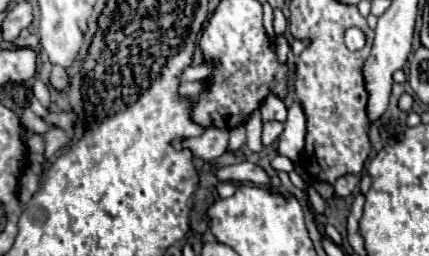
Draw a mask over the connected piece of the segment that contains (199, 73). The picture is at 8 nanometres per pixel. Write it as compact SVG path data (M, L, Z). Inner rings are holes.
M198 65L198 67L186 67L186 69L182 71L180 79L182 79L182 81L200 81L200 79L204 79L204 77L208 77L208 75L210 75L210 67Z

